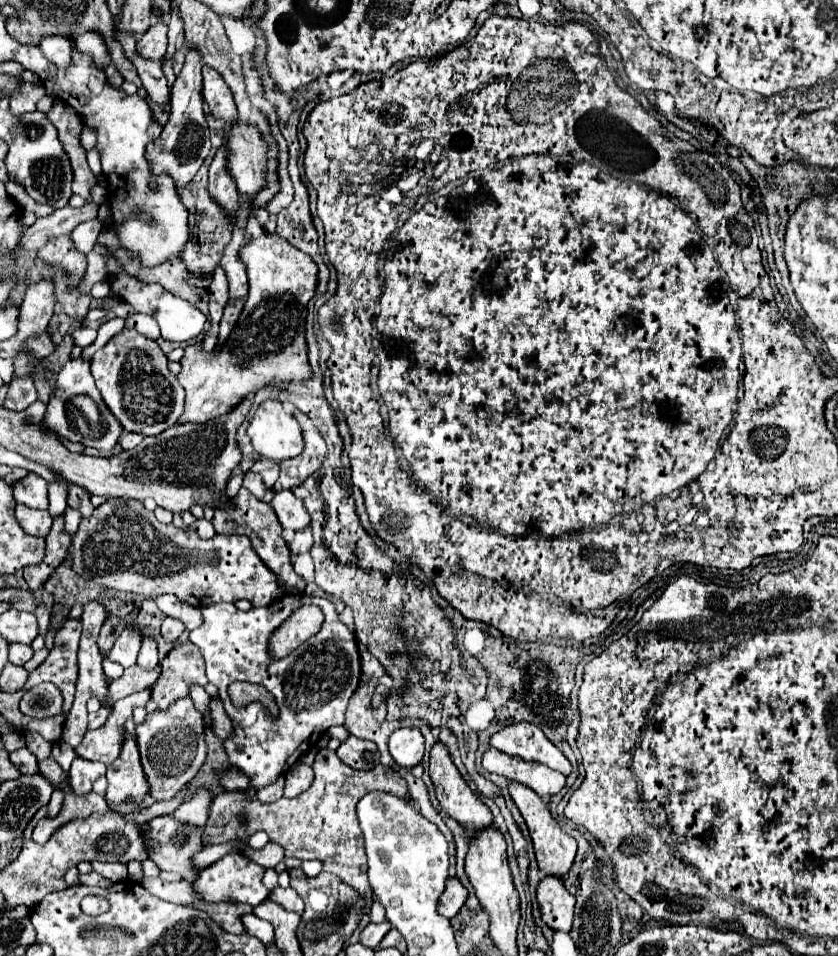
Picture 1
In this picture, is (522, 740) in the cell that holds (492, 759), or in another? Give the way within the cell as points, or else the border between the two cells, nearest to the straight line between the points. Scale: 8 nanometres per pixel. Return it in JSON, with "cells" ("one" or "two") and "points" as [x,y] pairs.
{"cells":"two","points":[[490,746],[499,751],[522,757],[527,761],[540,761],[551,769],[564,773],[566,776]]}

